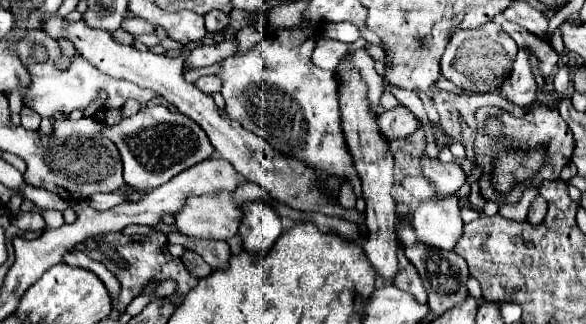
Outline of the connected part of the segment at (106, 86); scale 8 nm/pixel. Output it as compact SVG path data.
M31 30L29 34L29 40L27 42L43 42L43 46L49 50L49 60L47 62L35 62L31 56L29 56L29 50L27 50L27 44L23 48L23 52L19 54L21 62L25 64L25 68L29 70L31 74L31 90L29 90L29 96L27 96L27 106L31 106L39 116L47 118L47 116L53 116L55 112L61 112L61 114L69 114L73 110L85 110L89 104L93 104L101 92L105 92L105 100L103 100L103 110L113 110L113 108L121 108L125 104L125 100L137 100L141 104L147 104L149 100L153 98L159 98L159 94L155 94L153 90L145 90L141 86L135 86L133 82L127 82L127 80L115 80L103 72L99 72L95 66L91 66L91 62L83 60L81 56L73 56L71 58L71 64L67 70L59 70L57 68L57 58L63 56L61 52L61 46L57 40L51 40L43 30Z

